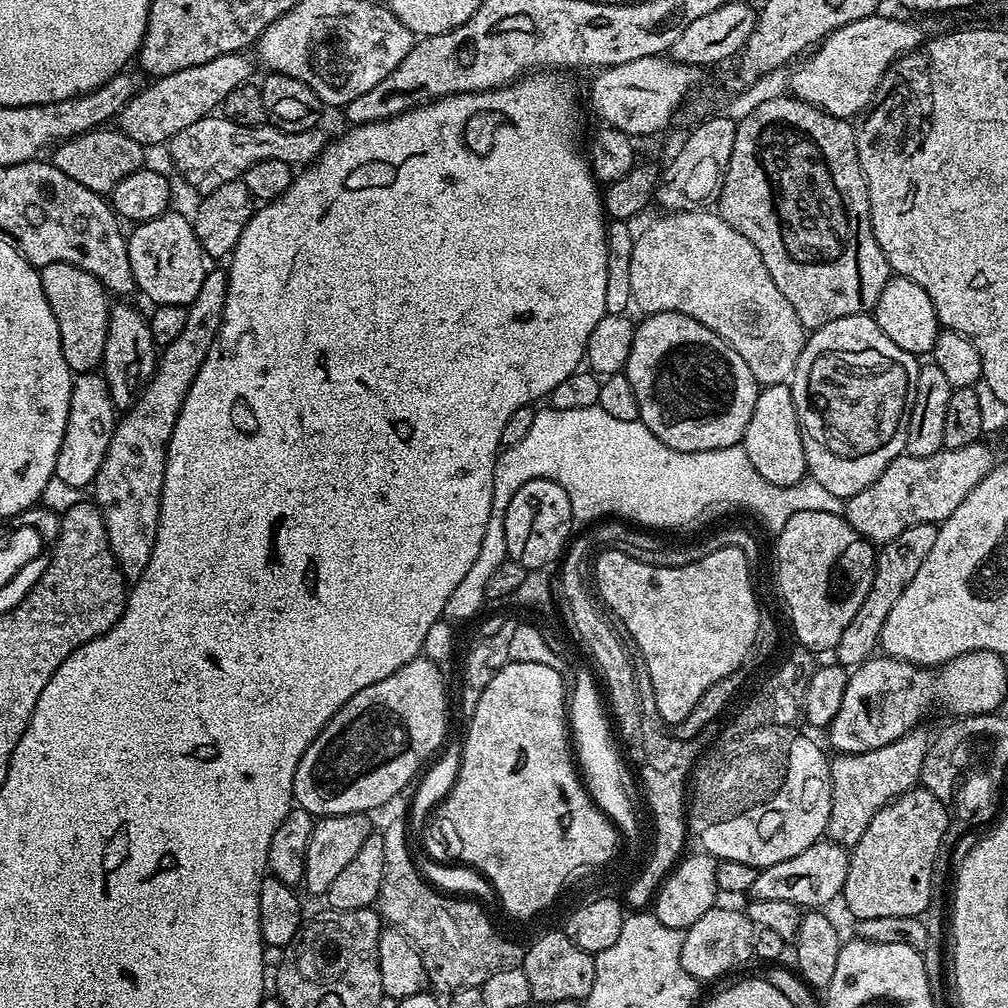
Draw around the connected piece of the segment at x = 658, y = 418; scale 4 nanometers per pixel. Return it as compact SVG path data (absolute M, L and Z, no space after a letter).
M653 312L643 319L636 324L626 369L630 386L634 386L634 398L638 398L639 420L676 452L722 450L740 444L746 426L750 426L750 414L754 414L754 402L758 402L761 390L754 374L750 374L750 366L746 366L746 362L742 362L736 351L718 338L714 330L686 314Z

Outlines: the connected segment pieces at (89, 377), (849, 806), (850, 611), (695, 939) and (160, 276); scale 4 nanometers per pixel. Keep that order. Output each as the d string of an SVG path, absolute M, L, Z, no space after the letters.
M99 371L81 372L73 379L70 410L67 413L66 430L56 459L55 477L69 486L87 489L96 479L102 458L106 458L106 450L118 419L118 410L112 405L108 383Z
M917 726L902 738L886 746L878 746L878 750L845 752L831 757L832 805L827 839L851 850L858 842L858 838L866 834L866 826L870 826L870 818L874 818L874 814L878 814L882 806L917 787L922 762L926 758L930 741L929 733L924 733L922 729L923 727Z
M798 510L790 517L790 522L782 526L776 540L776 584L780 587L780 596L788 607L788 620L792 623L795 643L806 647L815 654L831 653L838 638L846 631L846 626L854 622L854 614L866 602L870 586L876 573L877 549L873 541L864 539L848 525L843 515L822 510Z
M717 906L706 910L698 922L694 922L684 932L684 941L682 942L682 970L690 974L697 982L704 980L716 980L719 976L724 976L727 972L732 972L735 968L740 968L749 959L754 956L754 942L756 941L757 925L752 925L752 920L744 912L739 912L736 908L723 908Z
M171 210L163 212L158 218L146 220L135 225L127 237L130 270L136 279L137 289L145 292L153 305L190 305L202 290L202 278L206 271L206 253L196 237L193 221L179 216Z

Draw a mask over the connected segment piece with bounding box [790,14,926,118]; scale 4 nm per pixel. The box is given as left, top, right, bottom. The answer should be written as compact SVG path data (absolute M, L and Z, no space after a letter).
M873 14L858 22L850 22L824 37L815 51L805 55L791 69L791 95L831 116L859 117L871 104L872 95L891 64L907 52L916 51L926 39L926 33L914 21L891 20L880 15Z

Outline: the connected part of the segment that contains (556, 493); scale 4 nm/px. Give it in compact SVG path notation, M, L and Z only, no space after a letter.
M557 480L526 482L522 490L510 498L510 506L504 515L508 560L527 570L547 569L548 564L556 564L569 547L573 535L572 524L574 525L572 500Z

